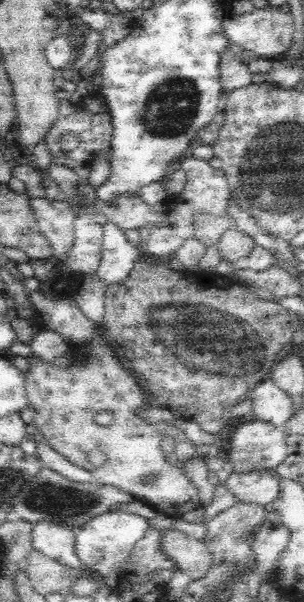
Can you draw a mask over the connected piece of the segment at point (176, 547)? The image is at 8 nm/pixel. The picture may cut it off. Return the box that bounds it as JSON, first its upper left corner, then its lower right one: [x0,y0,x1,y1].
[160,528,211,581]

